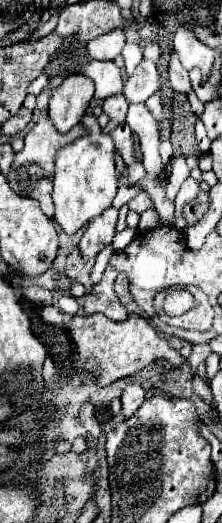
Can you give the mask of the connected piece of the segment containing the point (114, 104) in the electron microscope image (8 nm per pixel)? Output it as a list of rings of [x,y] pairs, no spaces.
[[[114,94],[114,96],[108,96],[102,104],[104,112],[108,114],[110,120],[116,120],[118,124],[124,124],[126,122],[126,110],[128,110],[128,102],[122,94]]]

